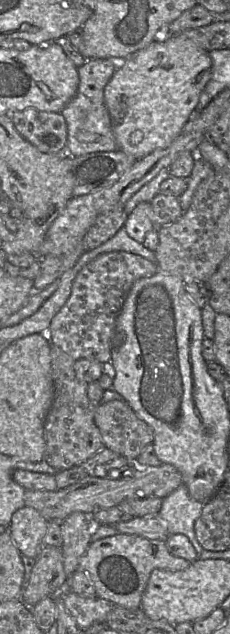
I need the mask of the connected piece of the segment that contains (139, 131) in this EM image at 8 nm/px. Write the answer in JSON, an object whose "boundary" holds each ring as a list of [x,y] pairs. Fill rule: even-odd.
{"boundary":[[[178,33],[171,34],[165,40],[153,40],[146,47],[117,63],[117,67],[104,88],[104,102],[118,148],[135,159],[141,159],[154,150],[169,146],[179,135],[210,80],[212,61],[209,52]]]}

